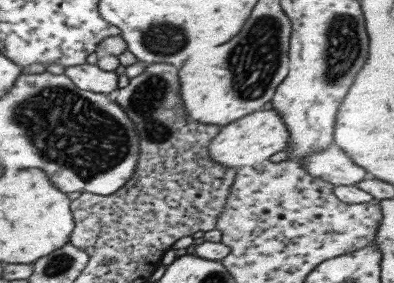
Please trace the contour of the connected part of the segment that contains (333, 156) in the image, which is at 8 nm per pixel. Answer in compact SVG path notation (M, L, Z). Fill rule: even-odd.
M335 143L316 155L304 159L304 170L334 186L356 186L368 177L367 172L352 162Z

